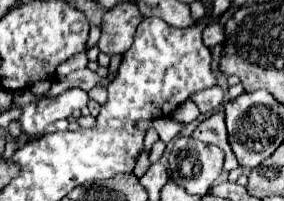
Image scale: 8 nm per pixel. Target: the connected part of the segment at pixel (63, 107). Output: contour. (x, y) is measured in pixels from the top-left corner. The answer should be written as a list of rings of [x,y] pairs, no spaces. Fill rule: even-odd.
[[[78,88],[66,90],[54,98],[42,98],[38,102],[30,102],[20,108],[18,122],[22,134],[30,138],[42,136],[52,122],[60,118],[68,118],[74,110],[86,108],[86,104],[88,104],[88,94]]]

